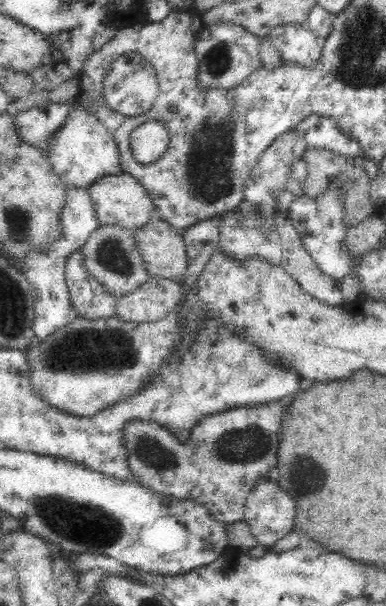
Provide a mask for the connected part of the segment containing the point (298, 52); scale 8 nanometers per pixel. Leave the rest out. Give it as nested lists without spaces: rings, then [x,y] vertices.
[[[283,24],[269,32],[269,41],[285,61],[297,66],[313,68],[323,56],[323,44],[313,32],[305,26]]]

